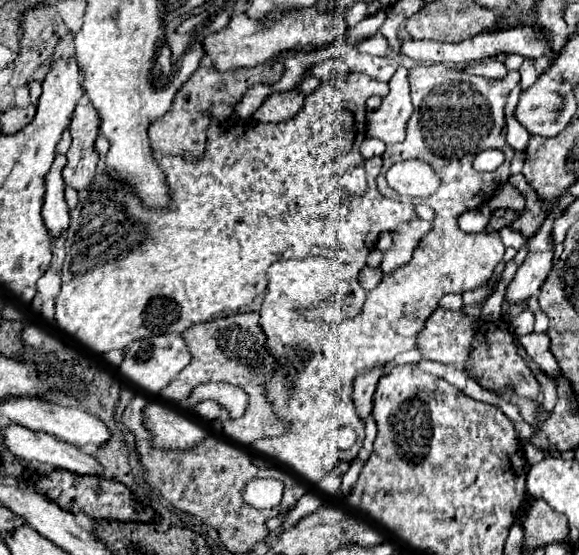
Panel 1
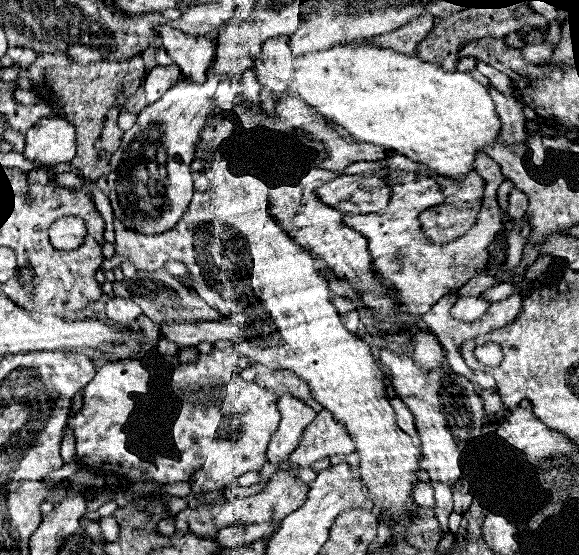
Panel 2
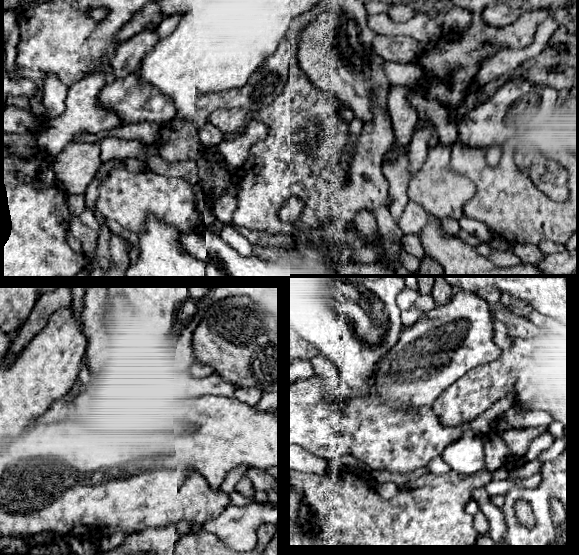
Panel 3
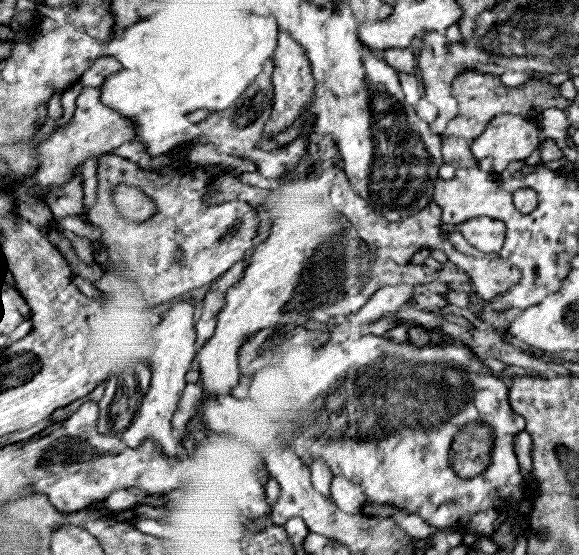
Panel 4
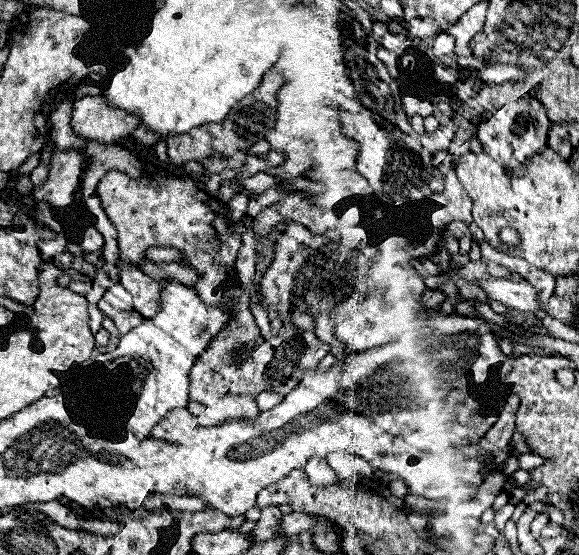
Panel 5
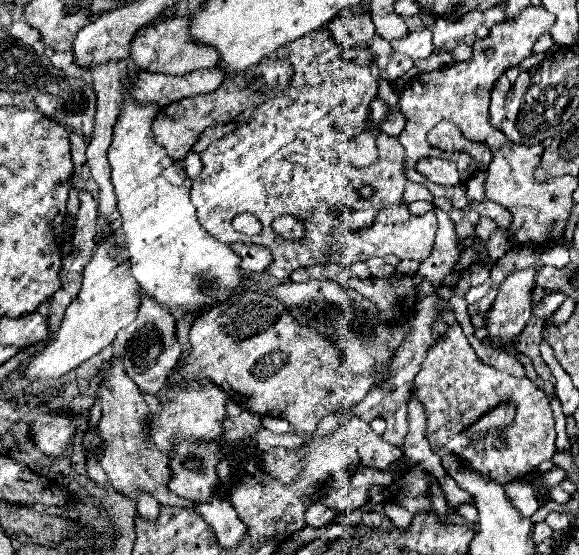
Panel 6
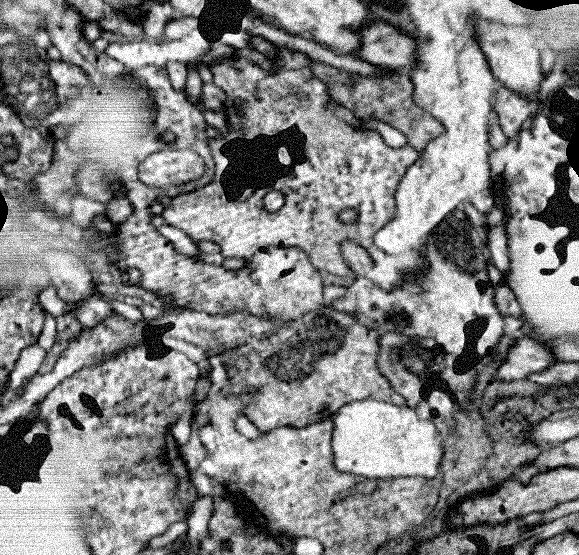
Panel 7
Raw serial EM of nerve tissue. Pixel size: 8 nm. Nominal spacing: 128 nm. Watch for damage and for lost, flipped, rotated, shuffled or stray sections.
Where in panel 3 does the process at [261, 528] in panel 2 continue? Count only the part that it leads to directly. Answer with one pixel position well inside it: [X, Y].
[236, 527]

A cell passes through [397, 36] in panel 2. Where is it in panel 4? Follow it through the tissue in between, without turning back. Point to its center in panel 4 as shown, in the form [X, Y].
[128, 9]

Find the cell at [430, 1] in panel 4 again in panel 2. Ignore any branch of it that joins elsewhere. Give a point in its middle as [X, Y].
[194, 54]

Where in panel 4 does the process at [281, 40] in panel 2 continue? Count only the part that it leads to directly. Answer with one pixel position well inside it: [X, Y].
[294, 91]

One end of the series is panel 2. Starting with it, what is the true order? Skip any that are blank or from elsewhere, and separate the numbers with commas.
2, 4, 5, 3, 6, 7, 1

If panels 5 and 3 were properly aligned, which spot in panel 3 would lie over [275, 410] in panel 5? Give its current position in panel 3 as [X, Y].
[258, 403]

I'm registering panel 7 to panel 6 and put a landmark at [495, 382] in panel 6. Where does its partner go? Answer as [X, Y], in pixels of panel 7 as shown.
[99, 369]

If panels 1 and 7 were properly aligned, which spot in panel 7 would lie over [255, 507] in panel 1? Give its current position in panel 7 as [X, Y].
[317, 531]

